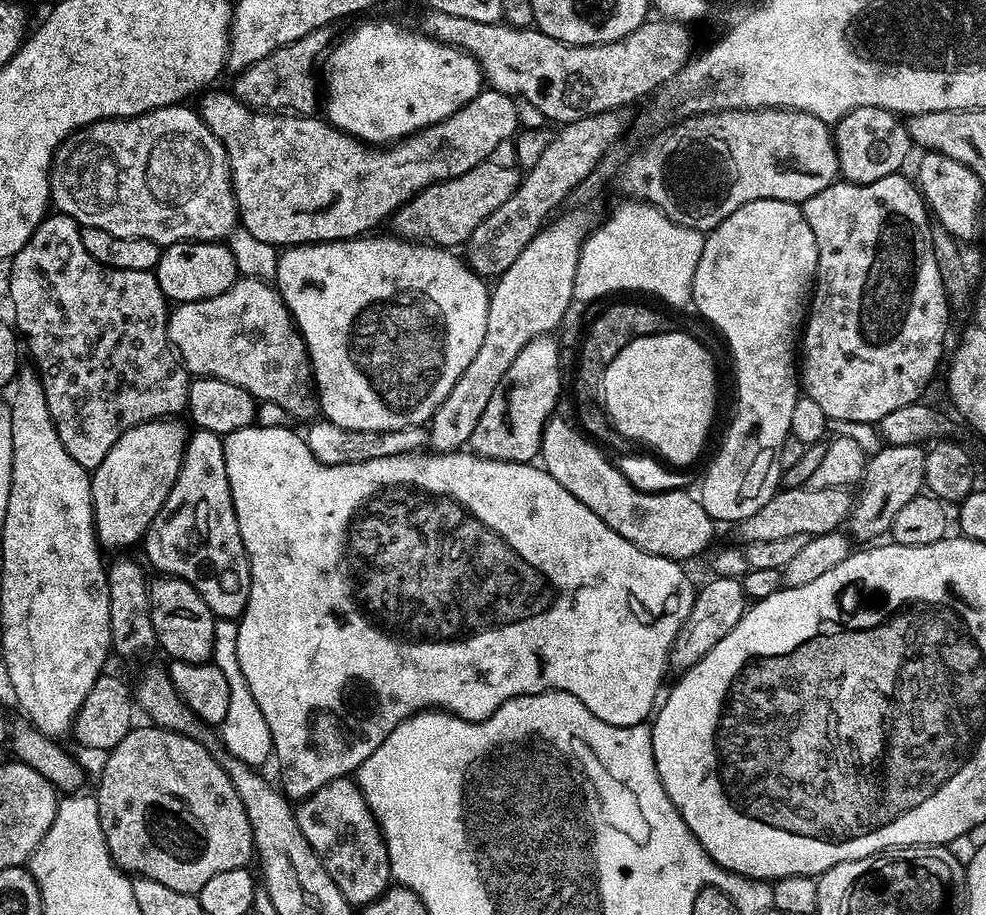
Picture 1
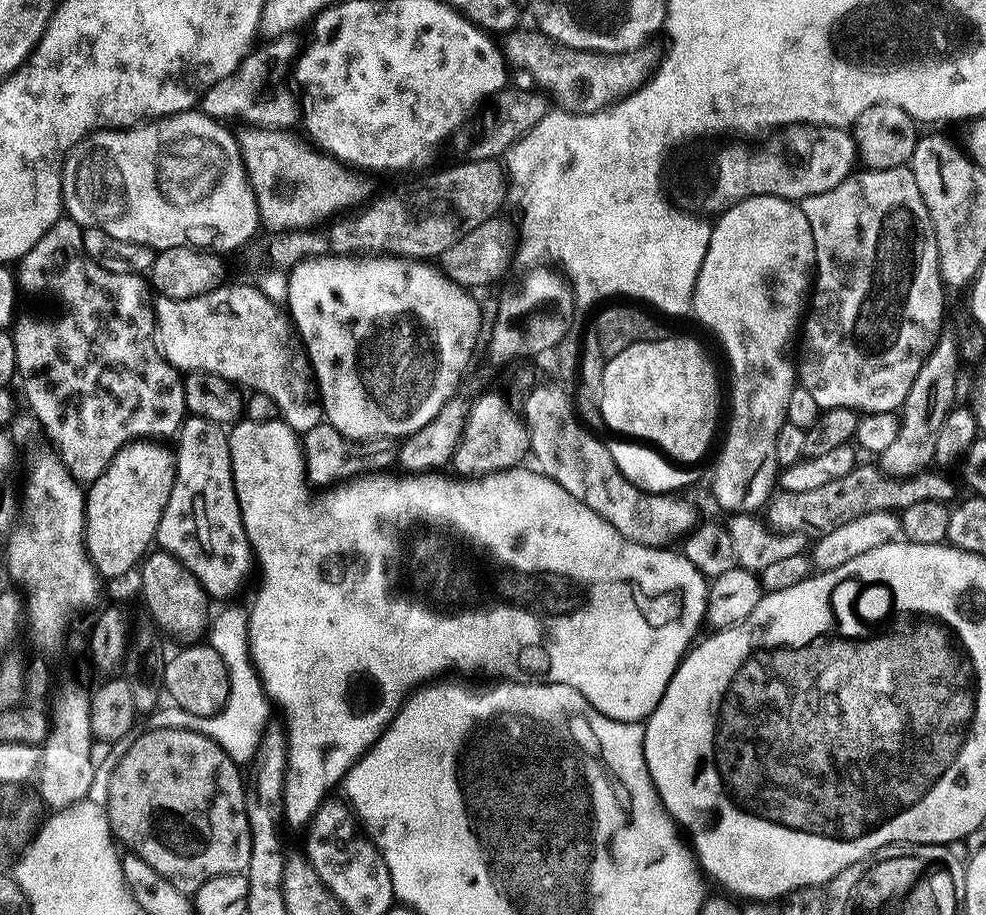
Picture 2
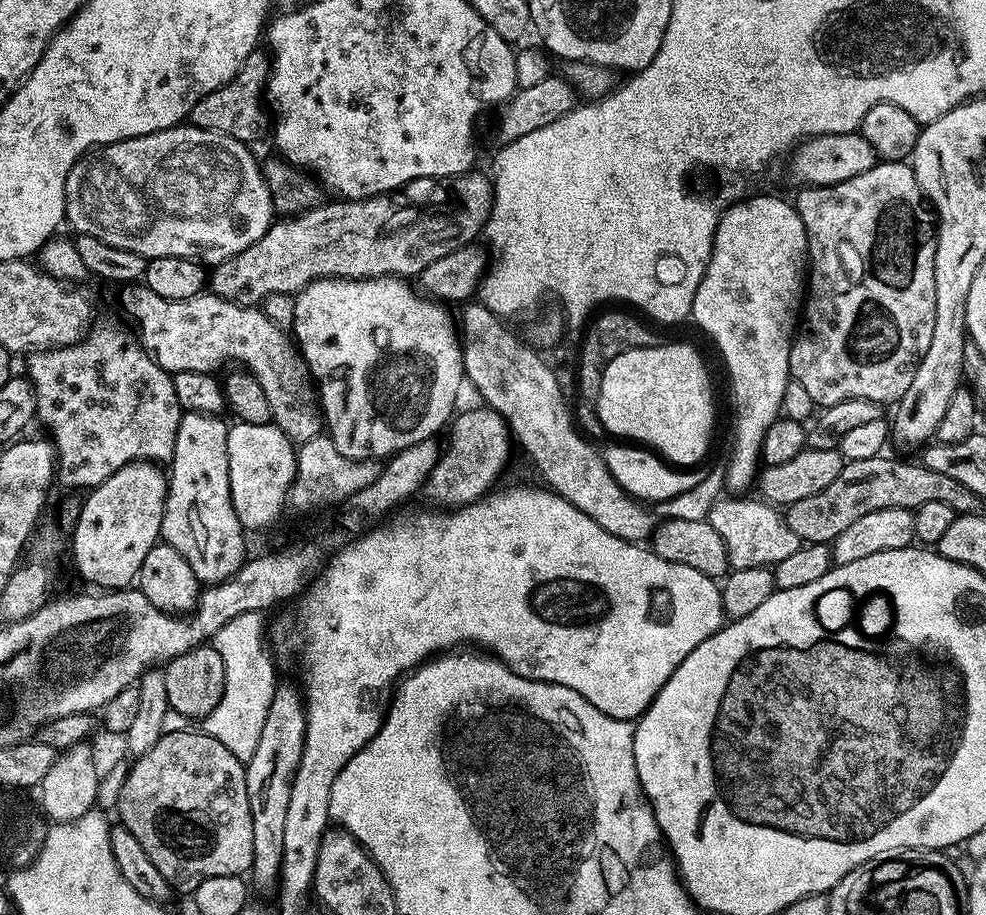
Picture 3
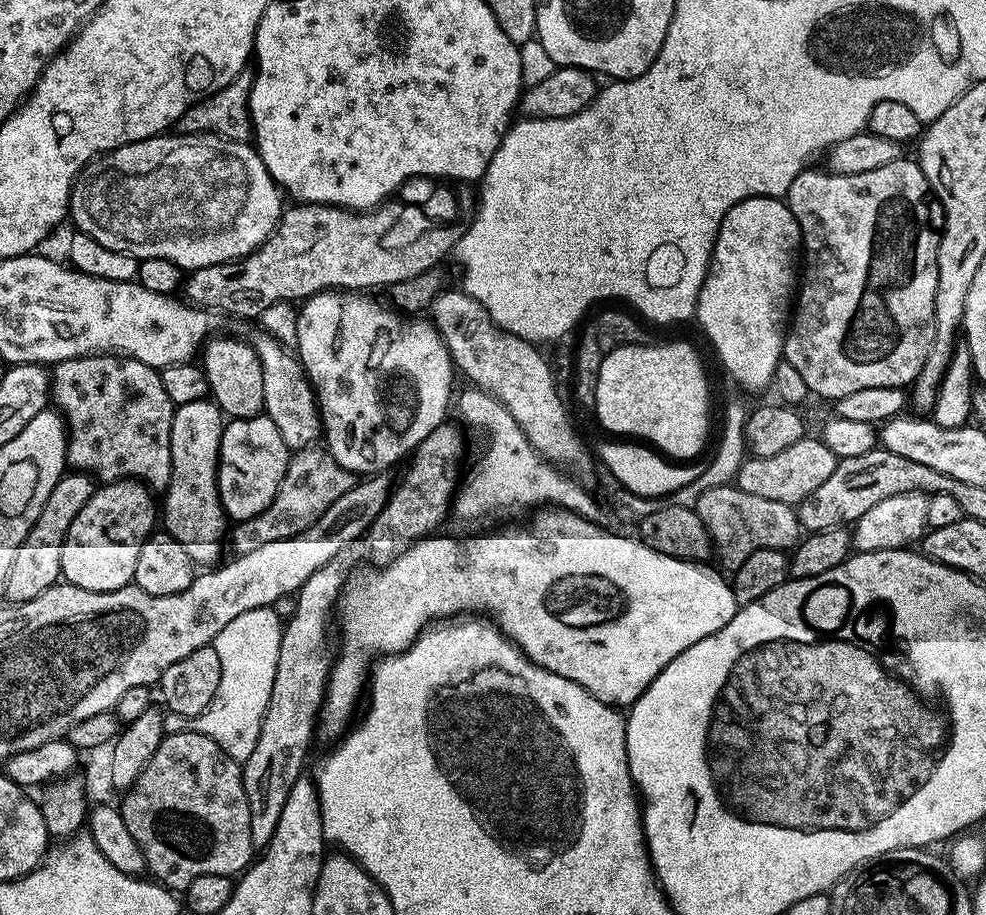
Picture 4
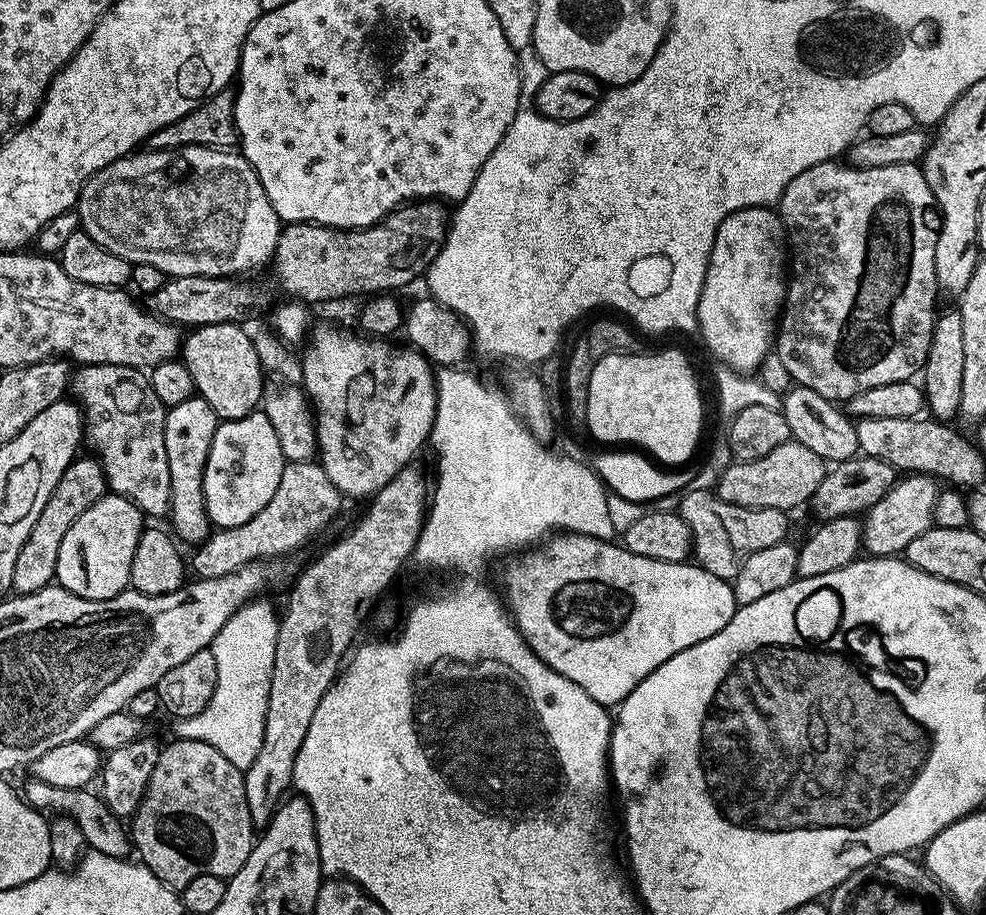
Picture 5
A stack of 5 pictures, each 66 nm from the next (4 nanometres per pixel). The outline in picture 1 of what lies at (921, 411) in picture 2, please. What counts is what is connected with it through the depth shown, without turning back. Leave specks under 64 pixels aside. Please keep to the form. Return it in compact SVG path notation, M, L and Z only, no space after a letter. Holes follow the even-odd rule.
M907 444L906 446L884 446L877 456L869 455L864 466L864 478L862 487L855 493L852 506L852 515L846 521L847 531L853 541L868 540L864 542L876 542L881 539L880 535L891 529L898 510L910 502L910 498L921 495L925 491L924 475L926 474L925 449L920 444Z

